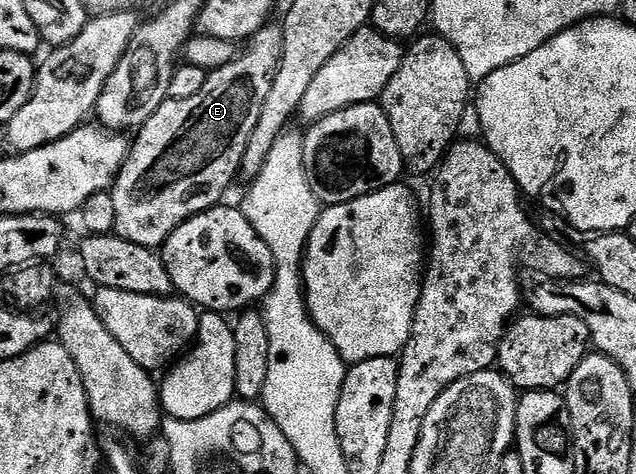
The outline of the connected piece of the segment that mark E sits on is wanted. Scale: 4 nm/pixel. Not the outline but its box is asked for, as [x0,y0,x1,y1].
[110,23,283,250]

